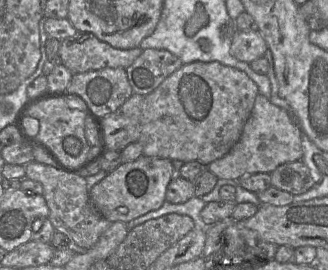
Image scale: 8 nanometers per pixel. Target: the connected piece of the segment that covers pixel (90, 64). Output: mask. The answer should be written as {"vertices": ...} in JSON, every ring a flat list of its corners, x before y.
{"vertices":[[78,32,60,41,58,55,74,75,105,68,127,69,142,51,140,47,117,49,91,33]]}

